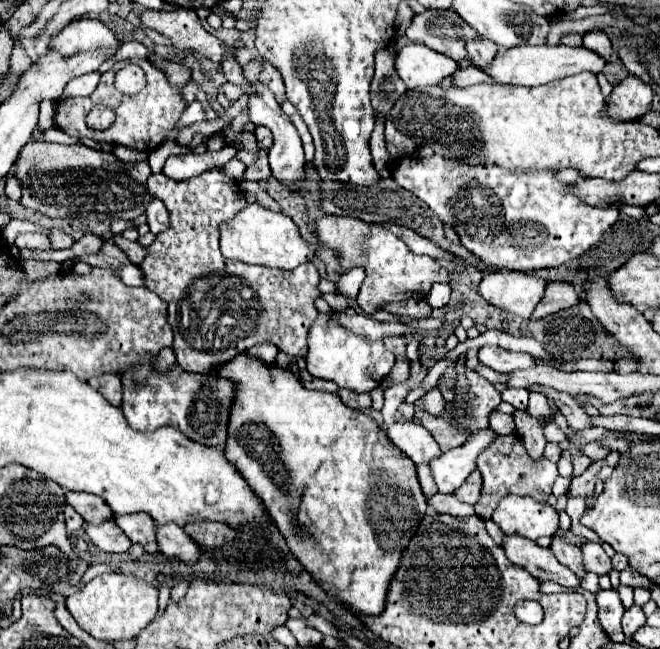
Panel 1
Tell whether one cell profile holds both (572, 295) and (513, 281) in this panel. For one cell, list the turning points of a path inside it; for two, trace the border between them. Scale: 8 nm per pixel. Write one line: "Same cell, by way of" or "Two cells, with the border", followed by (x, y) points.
Two cells, with the border (531, 319), (532, 314), (534, 313), (536, 306), (538, 305), (538, 302), (542, 300), (543, 293), (546, 291), (547, 283)

